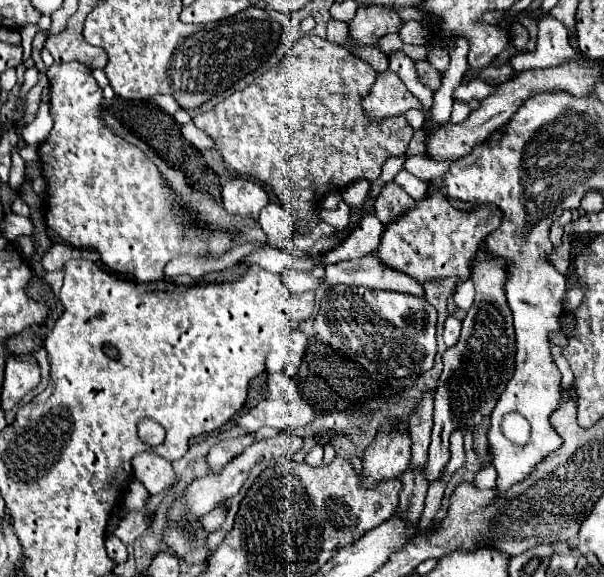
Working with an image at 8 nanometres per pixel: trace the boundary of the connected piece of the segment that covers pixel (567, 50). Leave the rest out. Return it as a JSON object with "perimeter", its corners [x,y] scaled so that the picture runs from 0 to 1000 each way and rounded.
{"perimeter":[[[901,28],[891,38],[891,80],[884,90],[858,94],[844,104],[854,125],[881,121],[881,118],[911,118],[924,114],[940,101],[960,101],[940,76],[940,52],[917,31]]]}

